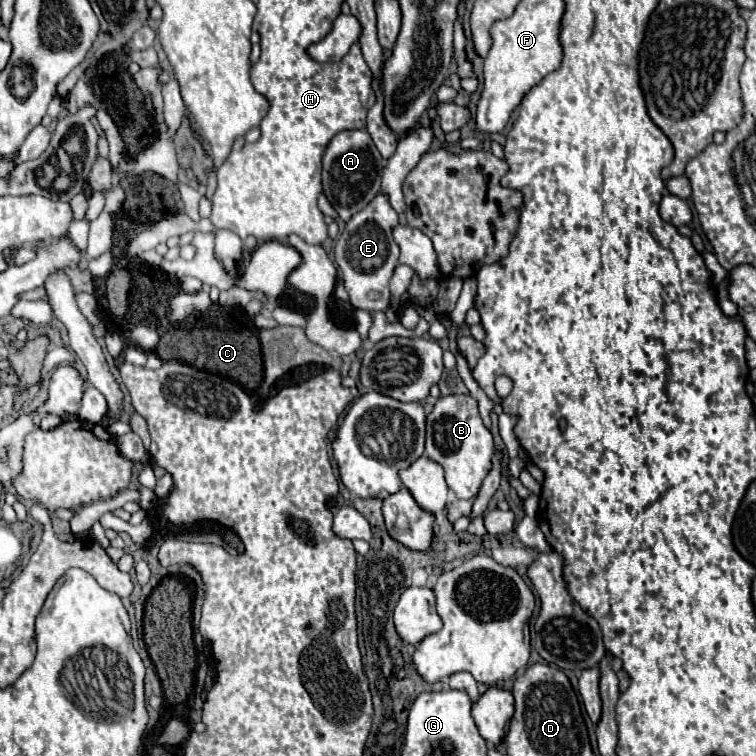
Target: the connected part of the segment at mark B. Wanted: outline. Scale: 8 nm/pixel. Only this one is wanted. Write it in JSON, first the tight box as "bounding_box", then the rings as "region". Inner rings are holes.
{"bounding_box":[426,395,494,499],"region":[[[448,395],[436,401],[434,411],[426,419],[426,457],[444,467],[446,483],[458,499],[476,497],[484,477],[492,469],[494,457],[494,439],[482,423],[476,399],[470,395]]]}

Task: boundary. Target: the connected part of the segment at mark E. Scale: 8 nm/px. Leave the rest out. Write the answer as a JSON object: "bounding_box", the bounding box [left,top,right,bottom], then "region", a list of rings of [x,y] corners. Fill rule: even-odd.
{"bounding_box":[334,193,398,311],"region":[[[378,193],[370,205],[356,213],[344,227],[342,235],[336,239],[334,261],[340,269],[344,289],[350,295],[350,305],[354,309],[366,311],[384,311],[390,303],[390,277],[398,265],[398,245],[392,237],[392,227],[398,223],[398,213],[388,205],[386,195]]]}

